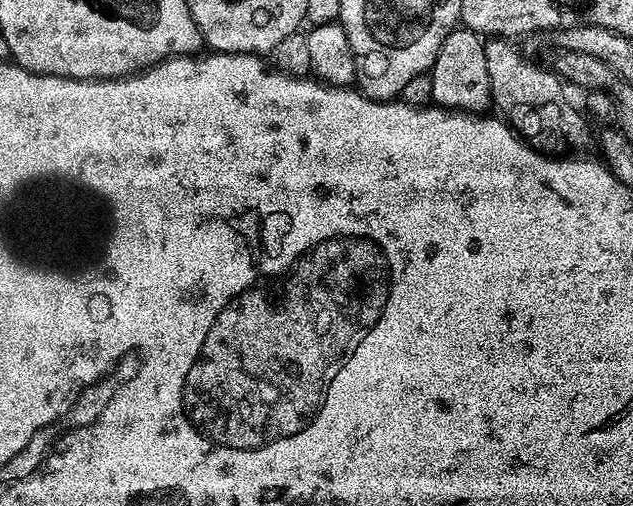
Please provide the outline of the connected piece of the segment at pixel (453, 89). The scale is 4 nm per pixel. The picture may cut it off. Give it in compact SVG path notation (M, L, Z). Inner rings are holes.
M464 28L449 33L435 56L431 76L433 102L447 110L466 112L485 112L492 103L491 80L488 79L487 60L484 59L485 42L482 35Z

